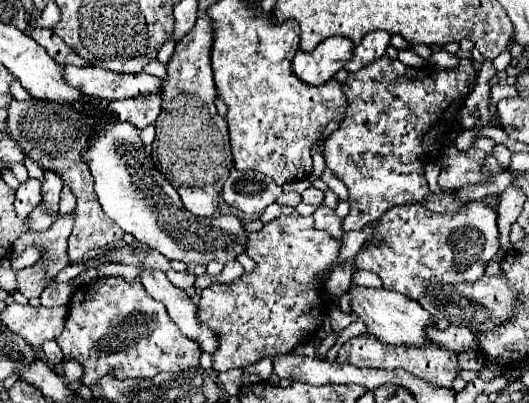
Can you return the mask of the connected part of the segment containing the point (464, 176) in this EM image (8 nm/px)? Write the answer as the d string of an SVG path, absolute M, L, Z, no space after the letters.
M477 138L473 146L467 152L457 152L455 146L447 146L441 152L441 174L439 174L439 186L443 190L459 190L467 184L481 184L483 174L481 166L485 156L493 152L495 142L491 138Z

